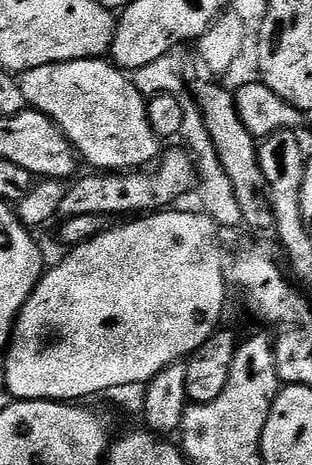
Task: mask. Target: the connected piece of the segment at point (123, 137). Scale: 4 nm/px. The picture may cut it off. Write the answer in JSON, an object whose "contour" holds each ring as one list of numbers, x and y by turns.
{"contour":[[83,58,82,60,70,60,69,62,59,62,58,64,42,64,42,68,34,68,33,70,25,70,19,75,18,81,22,88,22,96,25,103,31,109,42,112,50,120,54,120,57,128,65,134,70,140,72,149,76,151,81,159,84,158,89,162,91,169,96,172,136,172,141,168,148,168,153,165,161,157,162,142,157,138,154,128,150,128,150,120,148,119,148,103,145,95,140,95,140,90,131,82,129,75,121,70,119,66,104,58]]}

